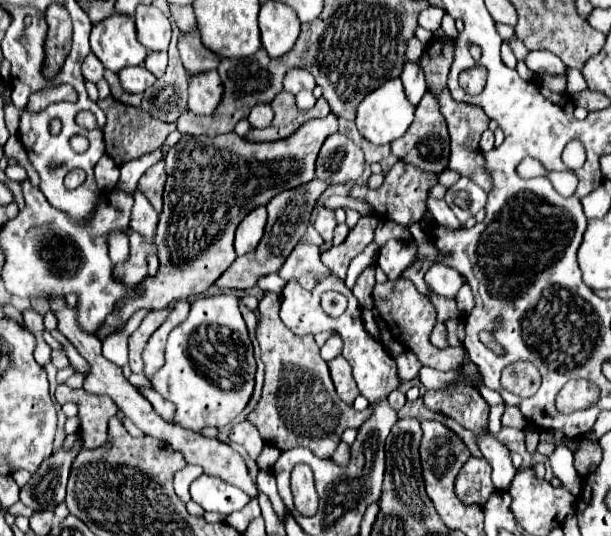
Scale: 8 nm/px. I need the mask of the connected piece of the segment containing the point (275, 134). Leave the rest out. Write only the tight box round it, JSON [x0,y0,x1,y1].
[246,91,330,141]

